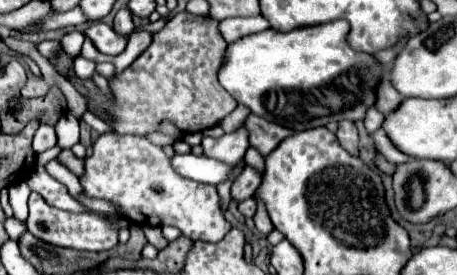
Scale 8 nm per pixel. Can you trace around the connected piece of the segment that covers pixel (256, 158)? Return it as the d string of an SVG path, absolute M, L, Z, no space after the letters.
M248 147L248 151L246 151L246 155L244 155L244 163L246 165L256 165L258 167L258 171L262 171L264 169L264 157L260 155L260 153L256 153L256 149L254 147Z

